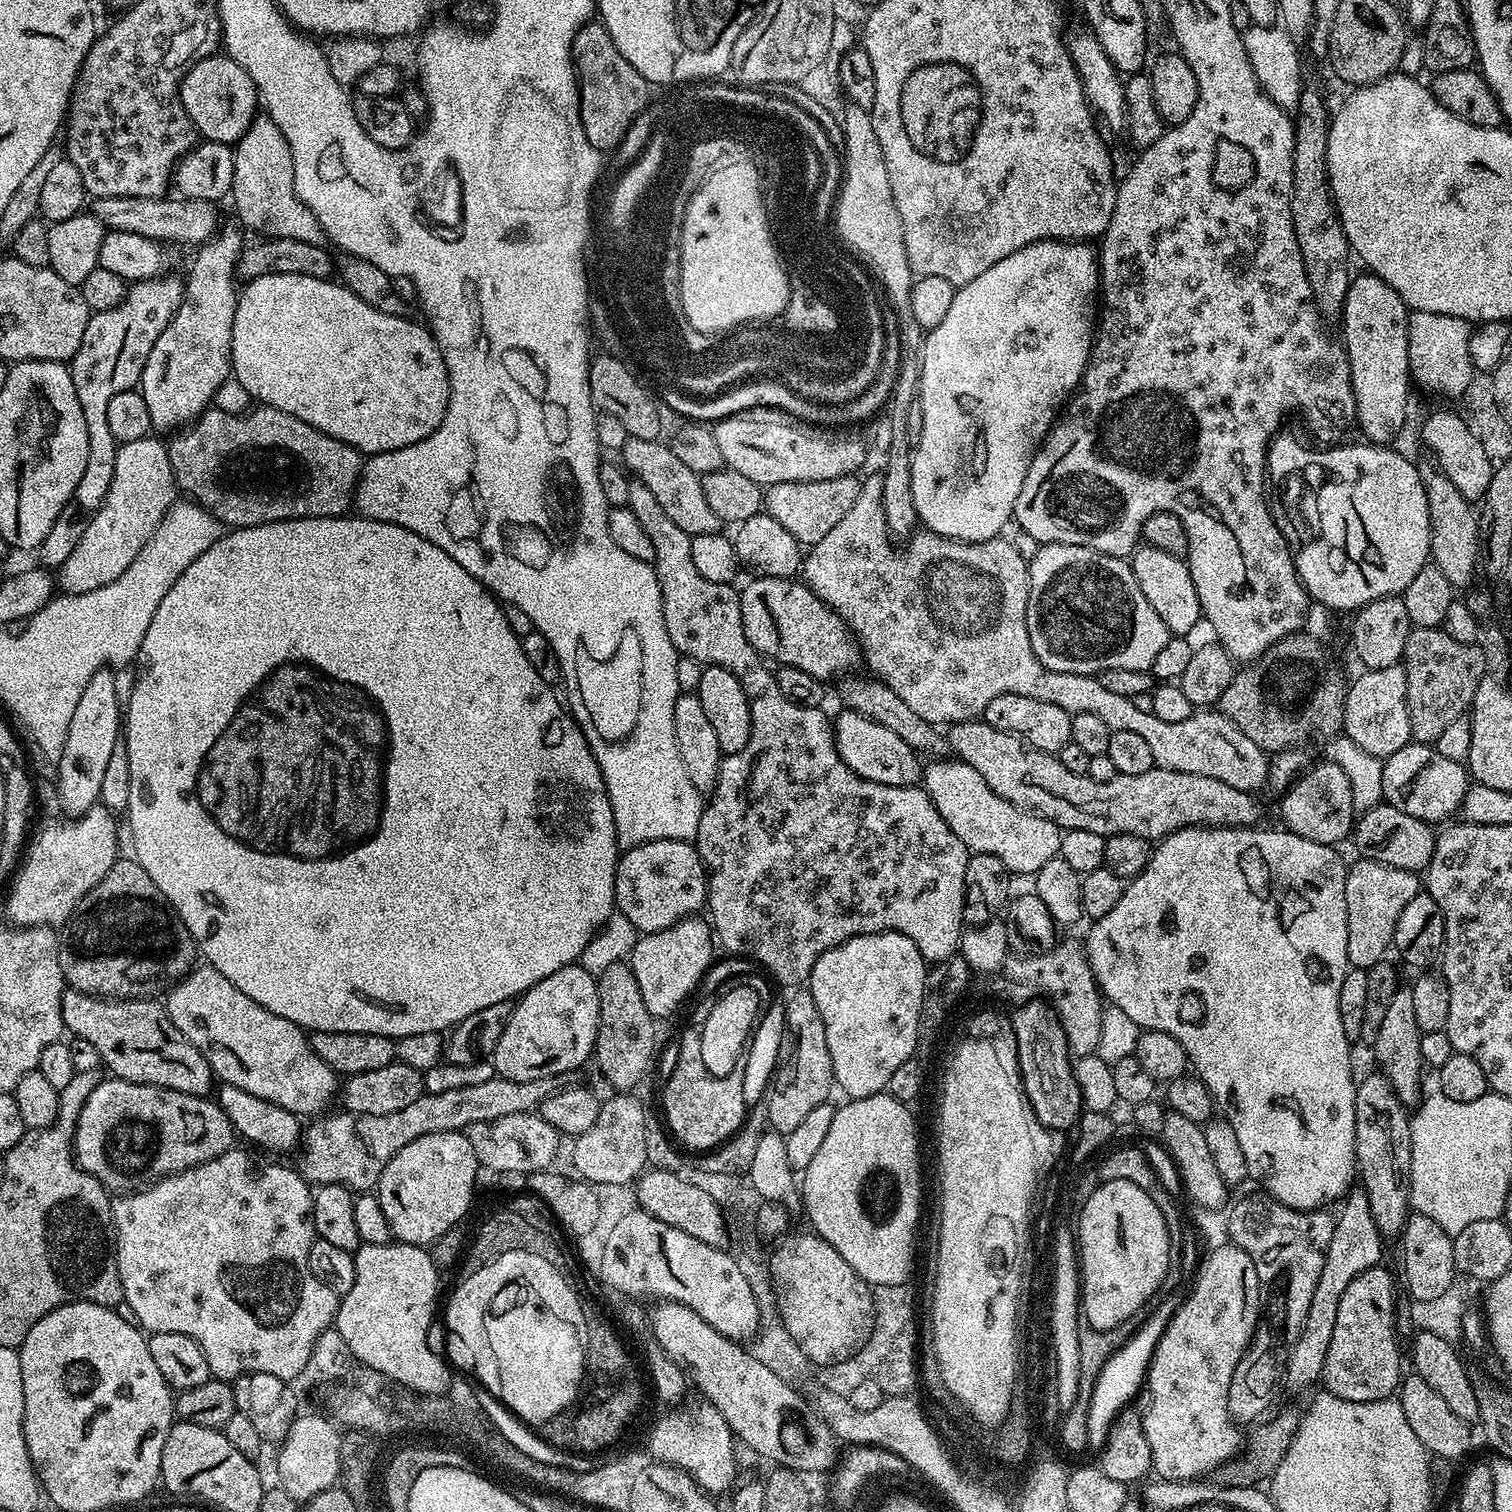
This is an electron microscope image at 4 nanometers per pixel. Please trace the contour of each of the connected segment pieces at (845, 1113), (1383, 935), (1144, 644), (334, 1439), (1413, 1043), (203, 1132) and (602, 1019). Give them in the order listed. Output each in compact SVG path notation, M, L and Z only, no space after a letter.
M887 1094L867 1096L857 1100L849 1099L844 1103L848 1104L839 1105L836 1108L834 1122L830 1126L818 1154L814 1154L810 1166L802 1169L803 1211L805 1213L808 1211L808 1220L812 1223L811 1231L826 1242L830 1242L830 1246L834 1246L834 1250L838 1250L838 1254L842 1254L842 1258L846 1258L846 1262L850 1262L852 1269L867 1284L870 1286L885 1286L895 1283L907 1284L910 1280L908 1275L912 1272L912 1251L916 1248L916 1227L920 1224L920 1140L916 1137L916 1120L912 1117L911 1112L913 1109Z
M1356 858L1353 864L1347 865L1346 874L1346 954L1349 965L1353 968L1365 970L1381 963L1384 956L1393 947L1394 930L1398 926L1398 918L1402 910L1410 903L1410 898L1421 895L1422 880L1417 873L1410 870L1398 870L1394 866L1386 866L1382 862L1374 862L1363 858Z
M1041 544L1038 554L1030 561L1026 630L1030 634L1030 646L1034 646L1034 654L1042 666L1083 676L1096 676L1106 670L1147 672L1170 638L1166 622L1162 622L1162 618L1154 614L1154 606L1146 602L1146 594L1142 594L1127 559L1073 544Z
M297 1415L296 1421L290 1426L284 1440L279 1442L280 1453L276 1456L276 1472L280 1475L279 1487L286 1490L297 1502L303 1502L333 1487L340 1479L340 1438L337 1425L327 1415L304 1416Z
M1397 987L1394 998L1390 998L1390 1006L1386 1006L1386 1015L1382 1017L1382 1026L1378 1026L1376 1041L1370 1046L1370 1052L1376 1055L1375 1067L1384 1073L1405 1106L1419 1105L1422 1099L1420 1075L1426 1072L1426 1065L1422 1058L1421 1035L1414 1015L1414 994L1411 987Z
M115 1078L101 1079L100 1085L86 1098L82 1114L78 1114L76 1134L72 1137L74 1159L83 1172L88 1172L112 1194L139 1192L164 1176L185 1172L199 1164L226 1154L237 1139L230 1118L215 1099L182 1094L153 1084L126 1082Z
M621 962L608 969L596 981L598 986L598 1030L594 1049L594 1064L600 1067L612 1090L632 1090L648 1072L656 1052L657 1021L642 1002L638 978L634 978L631 963Z

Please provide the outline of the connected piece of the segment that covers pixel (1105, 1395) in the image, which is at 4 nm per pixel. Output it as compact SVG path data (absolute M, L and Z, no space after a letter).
M1168 1294L1165 1296L1165 1300L1145 1318L1144 1325L1133 1336L1131 1333L1125 1339L1124 1345L1110 1359L1105 1360L1102 1370L1098 1374L1098 1382L1094 1386L1094 1394L1090 1398L1088 1417L1086 1418L1089 1449L1103 1448L1106 1438L1110 1434L1110 1426L1116 1421L1116 1415L1135 1401L1132 1399L1135 1398L1136 1391L1139 1388L1141 1391L1142 1385L1145 1383L1154 1350L1158 1346L1166 1326L1172 1321L1173 1314L1182 1303L1179 1295Z

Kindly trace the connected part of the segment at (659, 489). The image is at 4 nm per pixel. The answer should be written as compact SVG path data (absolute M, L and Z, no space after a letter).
M628 437L622 453L622 464L635 479L642 482L658 498L662 510L688 536L701 536L721 531L722 521L710 506L706 506L706 497L702 494L701 473L690 470L674 454L674 450L667 443L660 440L647 440L646 438Z

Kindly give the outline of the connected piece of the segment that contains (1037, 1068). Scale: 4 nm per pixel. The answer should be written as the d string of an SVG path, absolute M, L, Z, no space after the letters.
M1026 1000L1019 1005L1016 1013L1011 1013L1011 1021L1014 1037L1017 1038L1017 1062L1018 1076L1022 1081L1022 1092L1026 1097L1027 1107L1034 1117L1035 1123L1050 1129L1068 1130L1080 1119L1082 1105L1080 1103L1080 1091L1078 1082L1072 1073L1073 1057L1068 1051L1068 1039L1064 1033L1064 1027L1060 1021L1060 1015L1047 1000Z

